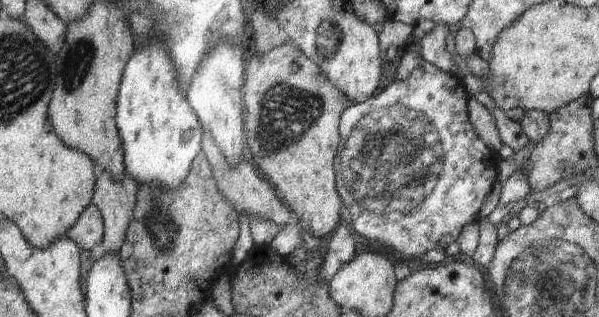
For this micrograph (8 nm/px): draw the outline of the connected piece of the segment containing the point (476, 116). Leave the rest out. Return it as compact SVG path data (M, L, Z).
M473 97L469 98L467 110L471 126L475 128L475 132L479 134L479 138L482 138L489 150L499 155L501 147L504 144L498 133L495 120L491 116L491 112L483 104L479 104Z

